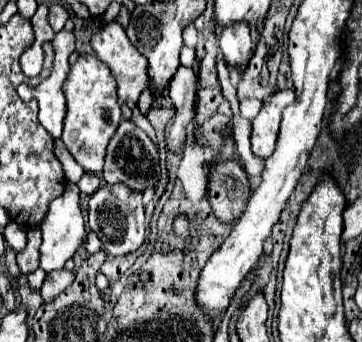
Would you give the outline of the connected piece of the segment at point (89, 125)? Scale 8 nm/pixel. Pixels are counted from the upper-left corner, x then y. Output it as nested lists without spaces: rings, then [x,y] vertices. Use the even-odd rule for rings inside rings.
[[[80,55],[78,61],[70,67],[68,77],[64,81],[64,97],[66,97],[66,119],[62,141],[74,159],[84,167],[86,173],[102,173],[104,151],[108,141],[112,139],[122,113],[116,97],[116,81],[110,75],[110,69],[96,55]]]

